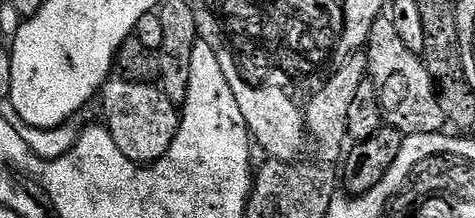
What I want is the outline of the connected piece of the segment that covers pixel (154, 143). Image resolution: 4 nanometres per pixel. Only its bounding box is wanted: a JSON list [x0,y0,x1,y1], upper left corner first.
[99,78,181,164]

